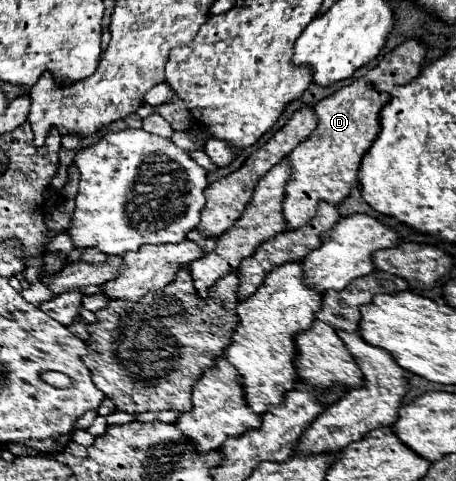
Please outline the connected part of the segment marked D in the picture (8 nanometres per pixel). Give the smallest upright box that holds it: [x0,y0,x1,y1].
[282,39,424,231]

